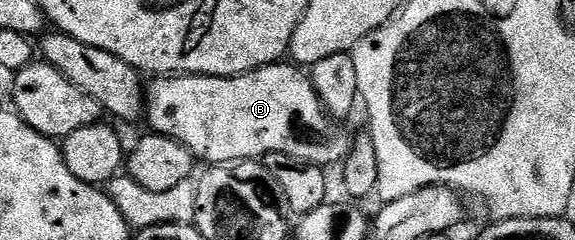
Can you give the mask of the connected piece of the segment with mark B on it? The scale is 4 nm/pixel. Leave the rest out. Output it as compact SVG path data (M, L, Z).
M274 64L272 66L264 66L258 70L252 70L250 74L237 74L233 78L206 78L204 76L157 76L152 79L151 84L148 83L147 89L144 91L144 121L149 121L148 129L154 134L162 134L168 138L173 138L177 142L182 142L188 150L193 154L194 159L205 161L205 164L216 164L218 162L234 162L235 160L243 160L244 158L264 159L266 154L286 154L287 156L295 156L304 162L310 162L322 168L330 168L336 164L344 163L345 157L349 154L349 149L353 146L353 138L344 130L344 125L338 124L331 117L325 108L325 103L321 101L321 97L315 92L312 77L304 69L298 68L296 65Z

